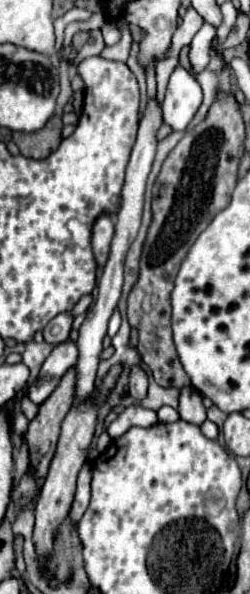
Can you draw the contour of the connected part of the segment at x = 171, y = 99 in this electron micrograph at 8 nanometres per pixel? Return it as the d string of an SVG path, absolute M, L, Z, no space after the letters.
M180 66L174 68L162 104L164 124L168 124L172 132L184 132L192 122L194 114L198 112L200 104L202 104L202 90L196 78Z

